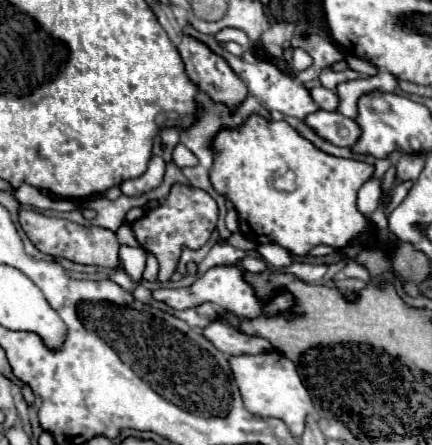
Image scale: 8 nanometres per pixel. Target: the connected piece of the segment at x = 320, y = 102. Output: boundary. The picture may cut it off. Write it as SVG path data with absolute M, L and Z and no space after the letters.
M318 86L318 88L310 88L310 94L312 94L312 100L316 102L316 106L320 106L322 110L336 110L336 106L338 106L336 92Z

